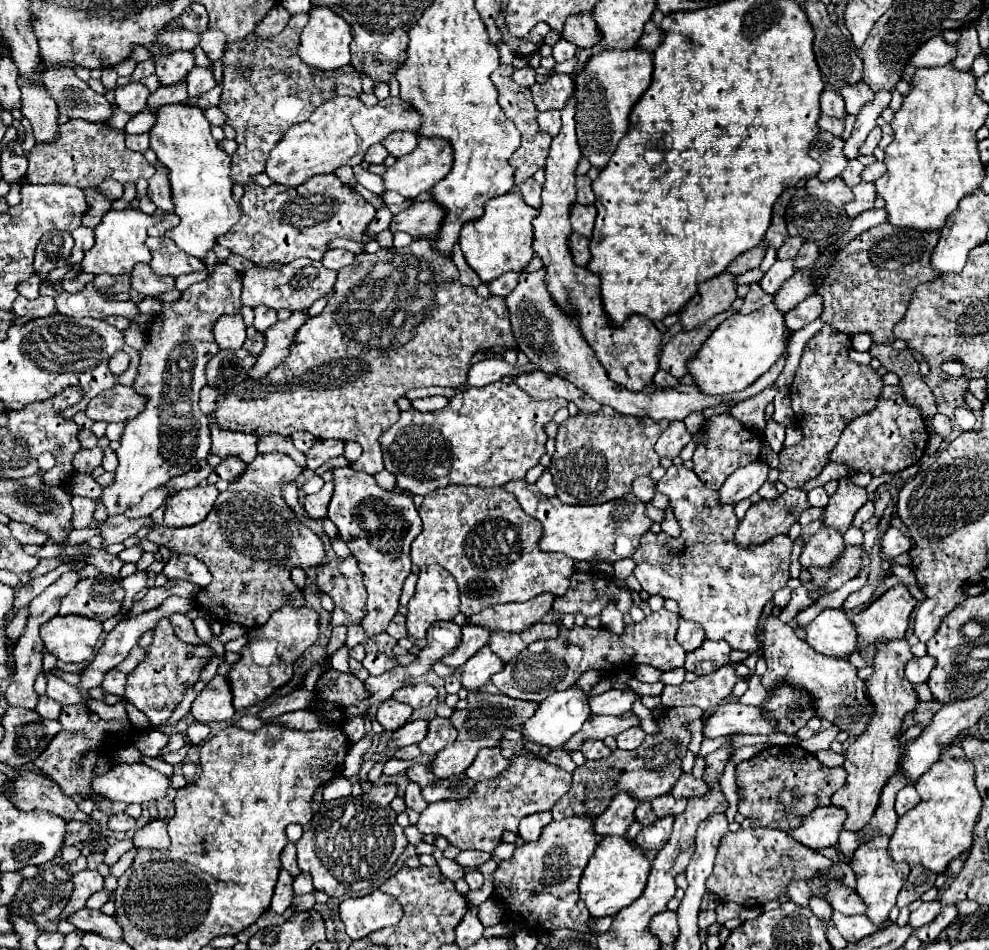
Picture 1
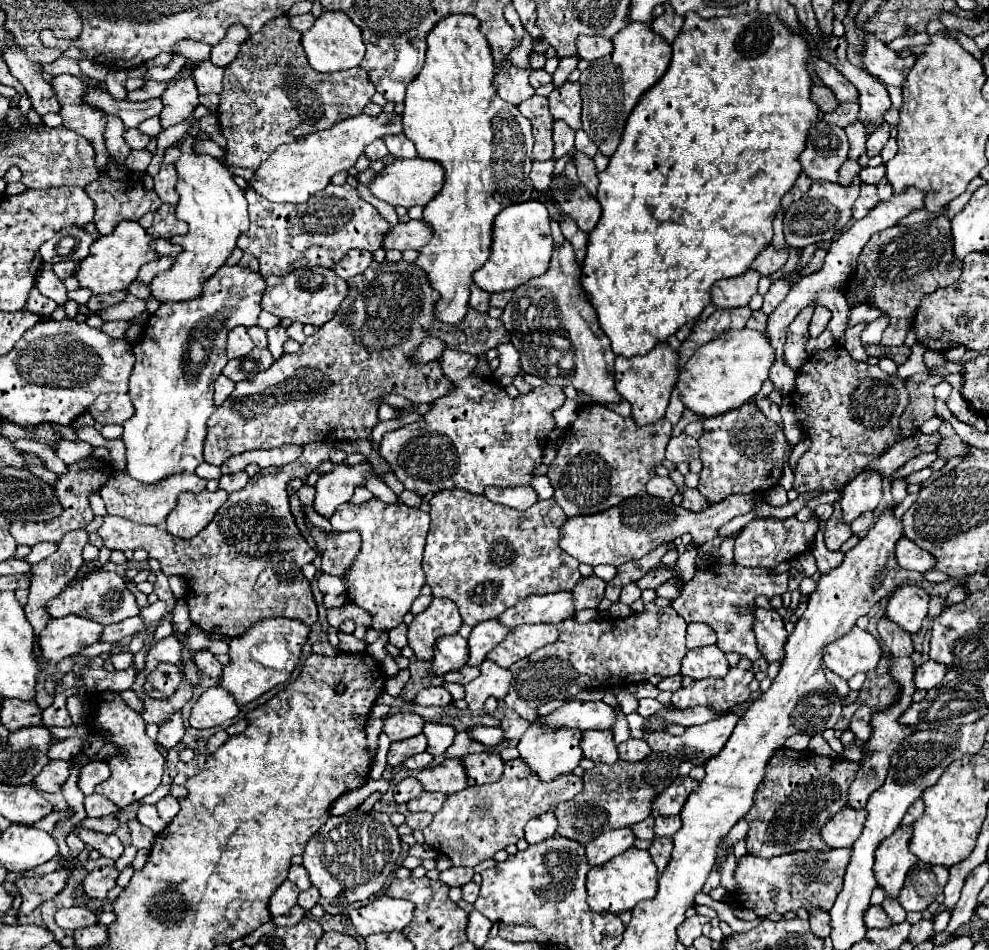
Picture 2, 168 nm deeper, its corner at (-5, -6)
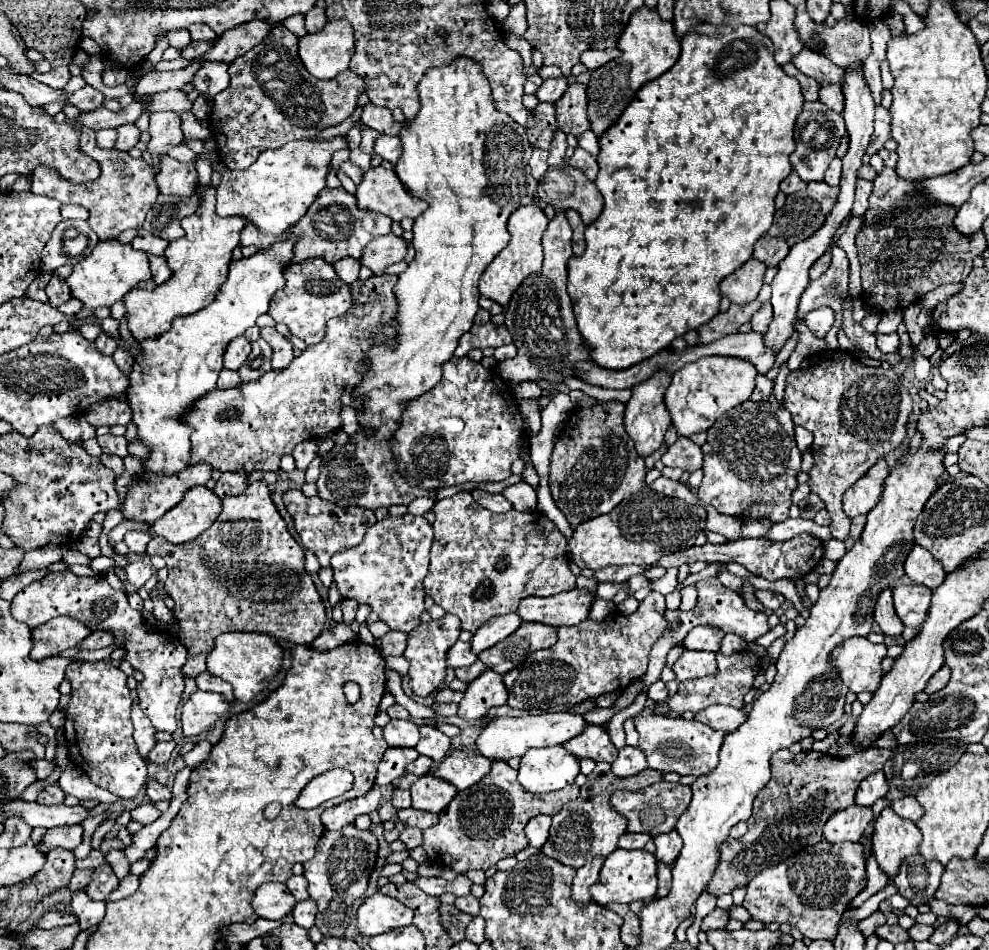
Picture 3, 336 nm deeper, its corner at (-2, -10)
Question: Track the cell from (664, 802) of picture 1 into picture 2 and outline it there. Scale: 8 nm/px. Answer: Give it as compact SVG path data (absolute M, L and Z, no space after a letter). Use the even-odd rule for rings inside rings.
M671 815L671 817L657 817L655 819L655 835L673 835L681 827L681 817Z

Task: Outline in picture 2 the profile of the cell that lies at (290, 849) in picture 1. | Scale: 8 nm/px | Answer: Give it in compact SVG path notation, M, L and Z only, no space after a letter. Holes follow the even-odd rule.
M291 865L291 869L289 869L289 881L293 881L301 891L311 887L311 881L309 881L307 871L305 871L303 865Z

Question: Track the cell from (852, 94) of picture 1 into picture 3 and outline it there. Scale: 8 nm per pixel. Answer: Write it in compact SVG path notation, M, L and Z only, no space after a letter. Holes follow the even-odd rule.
M802 49L792 63L796 65L798 71L802 71L804 75L816 79L818 83L842 83L844 79L844 69L830 63L830 59L826 59L824 55L816 55L816 51L810 49Z

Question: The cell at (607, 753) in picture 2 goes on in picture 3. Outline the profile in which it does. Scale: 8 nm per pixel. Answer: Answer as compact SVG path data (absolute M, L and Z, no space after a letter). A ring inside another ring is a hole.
M588 725L580 735L562 743L562 747L580 759L590 757L594 761L612 763L618 757L618 749L612 745L608 733L598 725Z

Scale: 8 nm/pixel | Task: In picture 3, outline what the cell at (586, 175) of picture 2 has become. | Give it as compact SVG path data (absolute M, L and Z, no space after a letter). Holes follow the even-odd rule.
M576 149L574 151L574 155L568 159L568 163L570 165L576 165L576 167L580 167L586 175L588 175L588 179L590 181L594 181L596 179L596 173L598 173L598 163L596 163L596 157L594 155L590 155L588 151L584 151L584 149Z

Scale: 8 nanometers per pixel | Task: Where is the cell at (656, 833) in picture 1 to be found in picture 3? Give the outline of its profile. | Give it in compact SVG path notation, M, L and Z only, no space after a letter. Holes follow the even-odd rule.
M660 863L658 865L658 891L656 891L656 897L666 897L670 893L670 881L672 881L670 869L662 867L662 863Z

